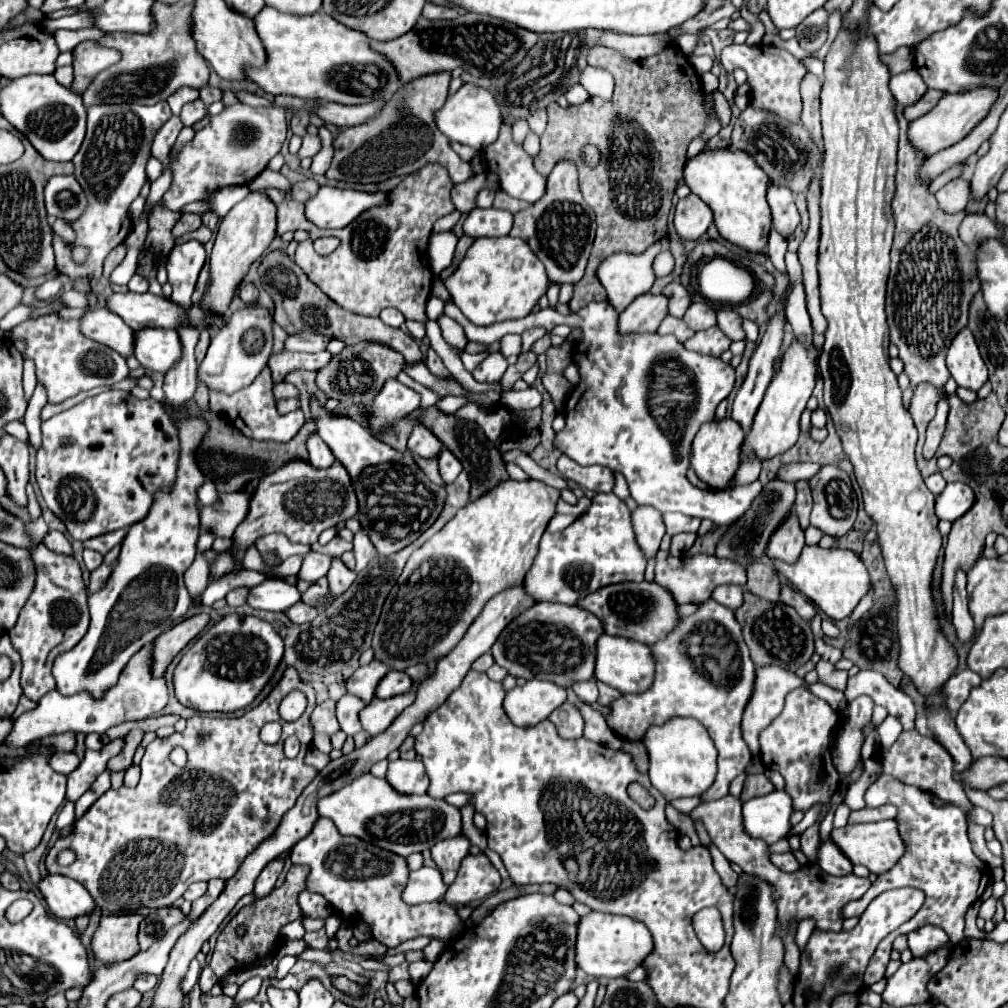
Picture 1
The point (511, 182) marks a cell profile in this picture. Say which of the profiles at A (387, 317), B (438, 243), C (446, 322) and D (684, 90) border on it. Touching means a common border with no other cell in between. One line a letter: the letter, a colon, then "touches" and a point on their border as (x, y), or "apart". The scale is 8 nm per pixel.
A: apart
B: apart
C: apart
D: touches (537, 170)

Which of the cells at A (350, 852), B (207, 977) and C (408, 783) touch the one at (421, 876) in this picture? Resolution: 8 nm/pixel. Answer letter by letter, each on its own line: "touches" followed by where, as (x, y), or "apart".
A: touches (416, 903)
B: apart
C: apart

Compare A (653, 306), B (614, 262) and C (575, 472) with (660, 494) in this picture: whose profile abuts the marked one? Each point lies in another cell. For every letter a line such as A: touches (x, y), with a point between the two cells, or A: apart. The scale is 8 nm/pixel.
A: touches (630, 333)
B: touches (613, 307)
C: touches (587, 465)

